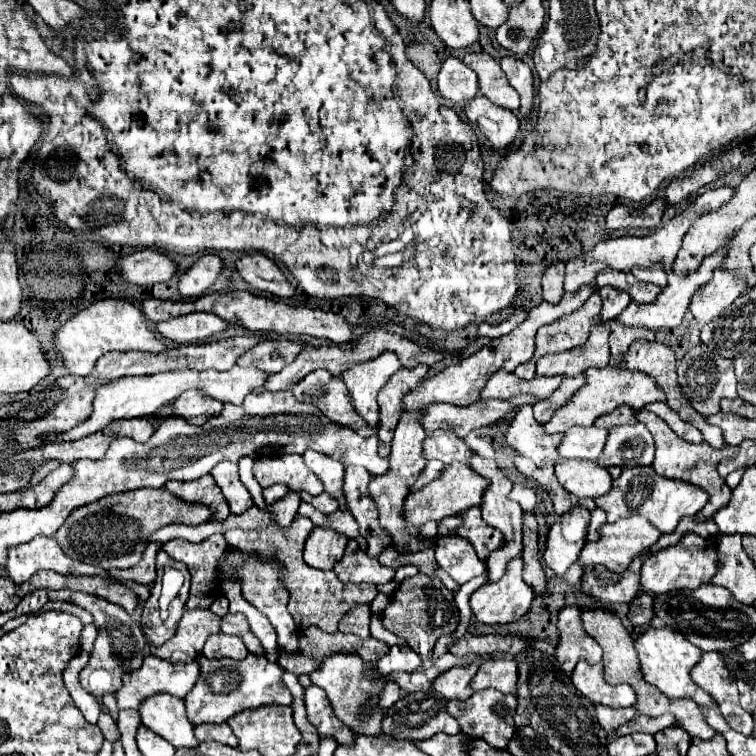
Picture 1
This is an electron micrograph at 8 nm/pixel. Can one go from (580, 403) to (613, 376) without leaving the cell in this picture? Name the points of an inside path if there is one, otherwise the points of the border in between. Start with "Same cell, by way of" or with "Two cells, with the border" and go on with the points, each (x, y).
Same cell, by way of (596, 392)

